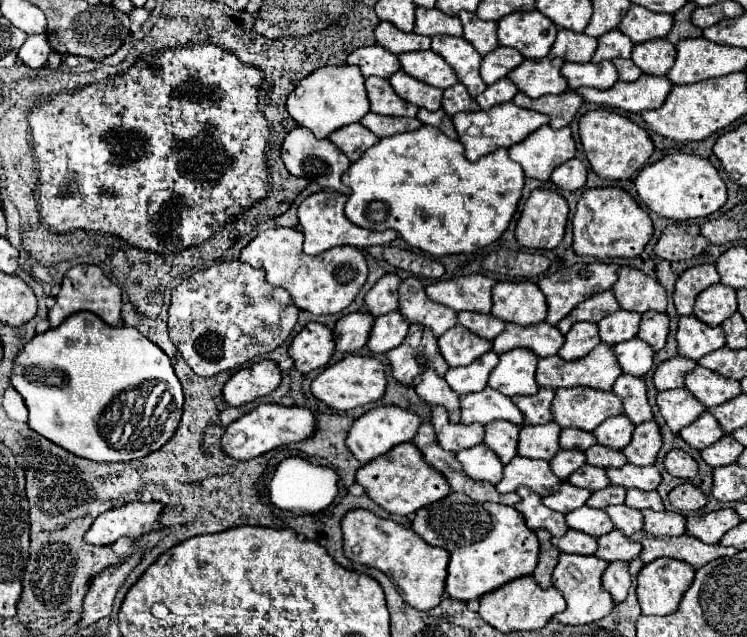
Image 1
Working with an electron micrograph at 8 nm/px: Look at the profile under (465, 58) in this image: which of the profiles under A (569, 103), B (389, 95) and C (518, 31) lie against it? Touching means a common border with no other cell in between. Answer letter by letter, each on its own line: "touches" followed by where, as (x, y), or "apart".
A: apart
B: apart
C: apart

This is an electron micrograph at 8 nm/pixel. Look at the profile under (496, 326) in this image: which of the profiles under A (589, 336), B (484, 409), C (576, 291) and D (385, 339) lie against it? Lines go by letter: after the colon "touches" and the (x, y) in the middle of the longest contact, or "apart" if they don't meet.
A: apart
B: apart
C: apart
D: apart

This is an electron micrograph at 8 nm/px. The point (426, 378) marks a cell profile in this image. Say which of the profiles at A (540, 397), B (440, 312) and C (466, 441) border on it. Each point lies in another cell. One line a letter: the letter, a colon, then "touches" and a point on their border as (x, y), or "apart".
A: apart
B: apart
C: touches (446, 412)

